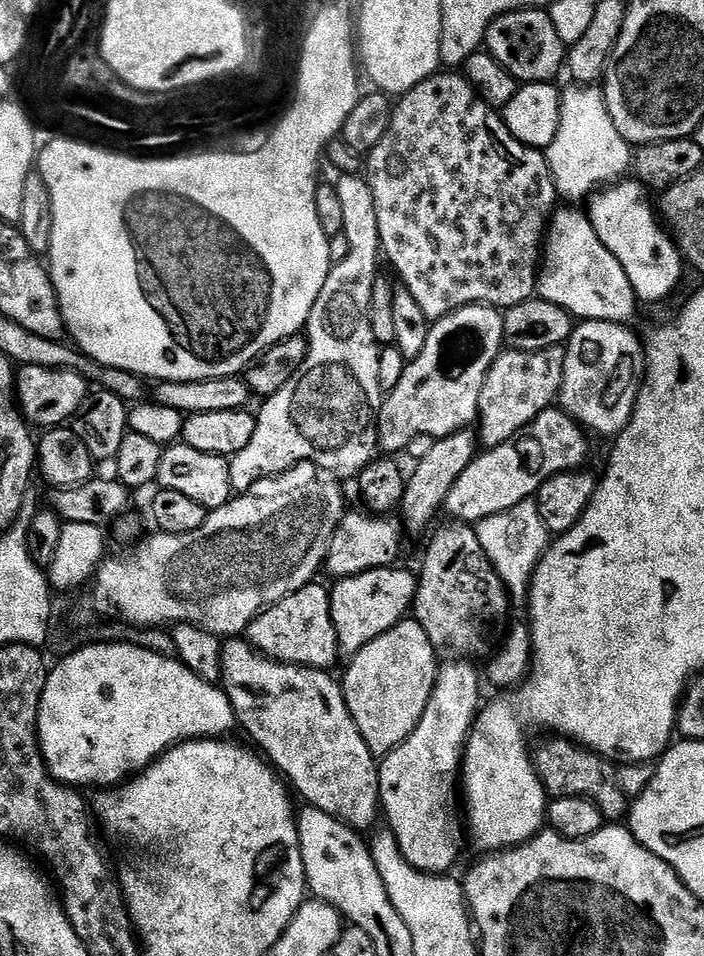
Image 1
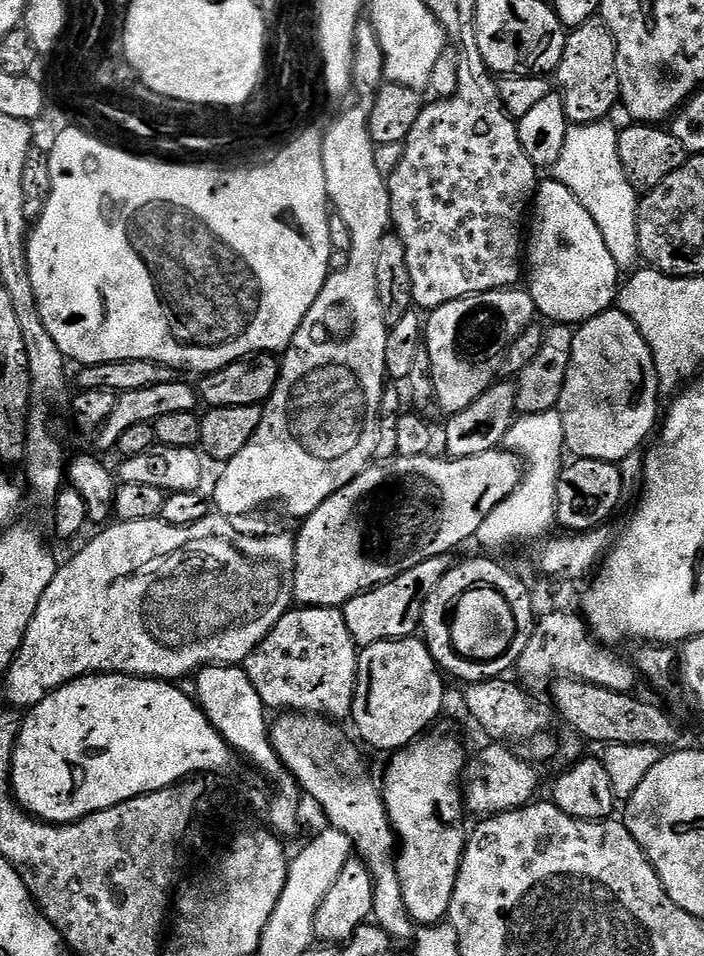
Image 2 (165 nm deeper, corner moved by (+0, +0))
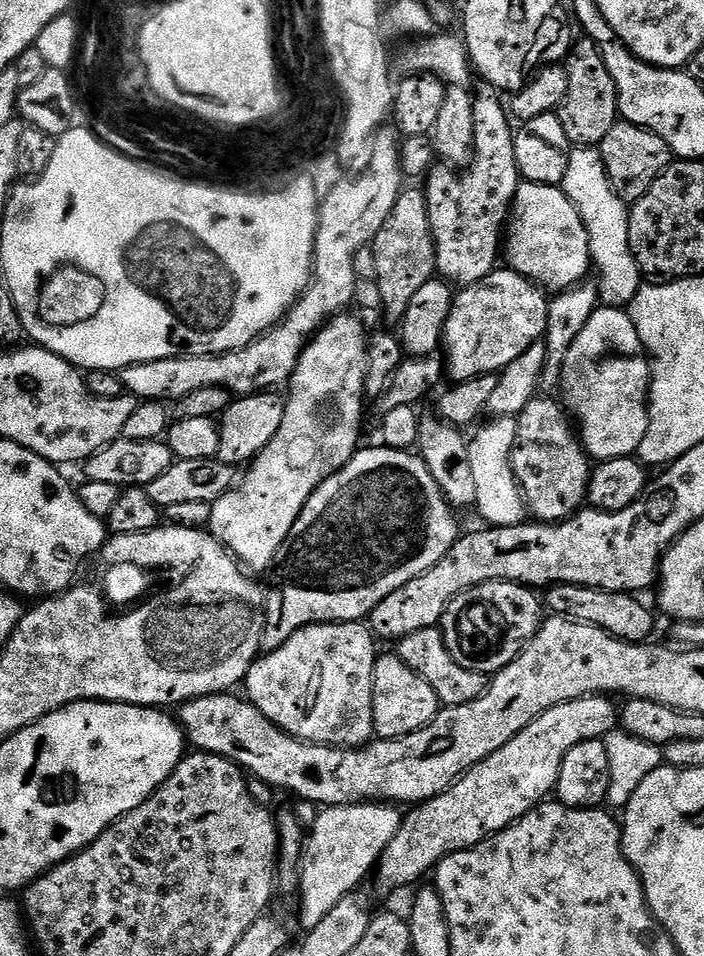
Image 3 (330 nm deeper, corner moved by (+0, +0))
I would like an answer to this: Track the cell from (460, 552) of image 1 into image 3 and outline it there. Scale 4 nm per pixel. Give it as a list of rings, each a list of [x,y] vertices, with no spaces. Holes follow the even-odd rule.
[[[491,580],[452,599],[450,606],[446,606],[438,627],[444,634],[446,650],[450,650],[458,666],[466,666],[466,670],[475,672],[495,674],[501,672],[538,631],[542,623],[540,612],[542,613],[542,600],[533,589],[522,584],[511,584],[508,580]]]

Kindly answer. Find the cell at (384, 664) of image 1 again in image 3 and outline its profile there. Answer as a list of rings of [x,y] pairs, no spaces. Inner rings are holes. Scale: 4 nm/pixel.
[[[389,654],[381,655],[374,666],[374,690],[372,691],[374,702],[374,733],[379,739],[393,740],[399,736],[408,736],[414,730],[426,726],[435,718],[441,710],[438,694],[434,694],[434,686],[426,682],[406,662],[402,662],[399,656]]]

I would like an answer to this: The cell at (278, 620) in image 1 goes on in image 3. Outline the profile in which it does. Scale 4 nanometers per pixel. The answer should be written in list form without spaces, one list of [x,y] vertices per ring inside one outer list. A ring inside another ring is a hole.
[[[364,622],[311,624],[298,630],[278,650],[264,652],[253,660],[242,681],[246,699],[262,710],[283,732],[308,744],[329,744],[331,748],[360,748],[374,736],[374,666],[378,659],[377,637]]]

